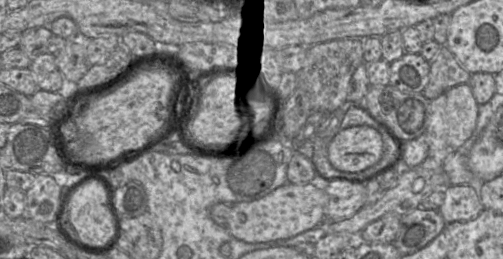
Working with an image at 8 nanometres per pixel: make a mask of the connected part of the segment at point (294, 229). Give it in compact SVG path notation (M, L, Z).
M324 182L286 183L260 199L233 203L224 227L233 237L247 243L286 240L313 229L325 221L325 207L329 202L321 183Z

